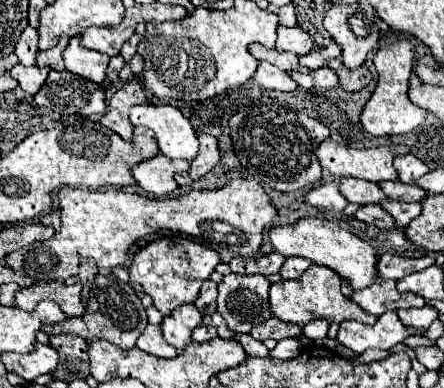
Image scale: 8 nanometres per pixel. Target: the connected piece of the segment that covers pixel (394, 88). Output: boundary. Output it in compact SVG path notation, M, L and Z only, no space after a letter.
M397 41L389 47L383 47L377 51L373 63L379 73L377 89L373 91L371 99L367 101L363 113L361 113L361 125L365 131L369 131L375 137L389 137L389 135L403 135L413 129L417 129L425 121L425 111L411 103L407 91L409 91L409 77L413 69L415 59L415 47L409 41Z

